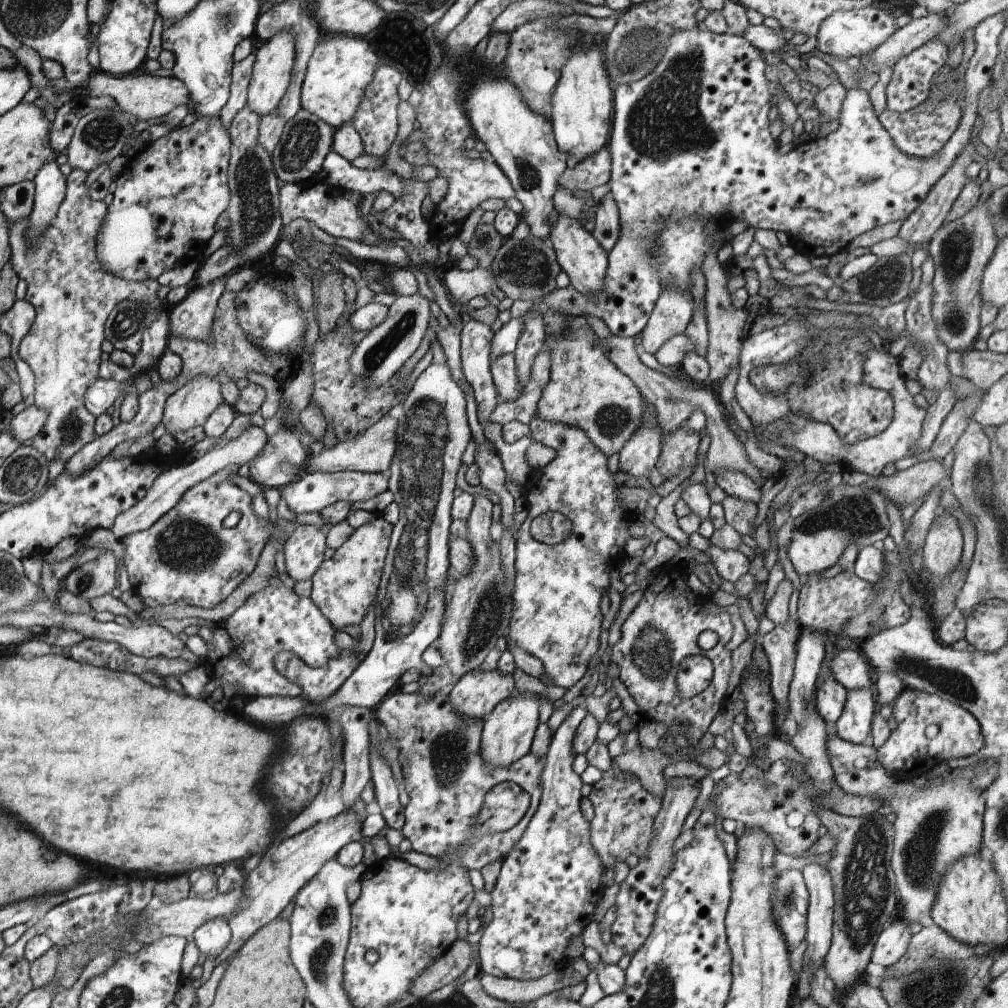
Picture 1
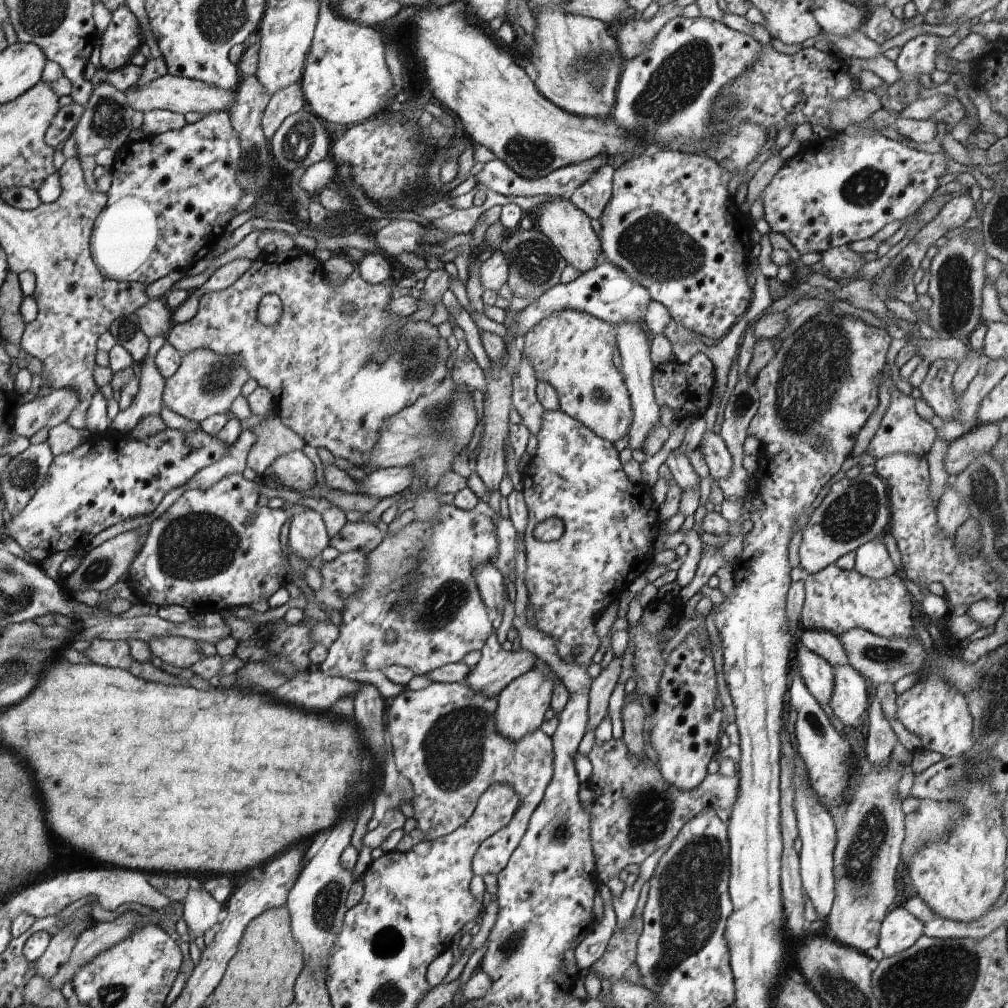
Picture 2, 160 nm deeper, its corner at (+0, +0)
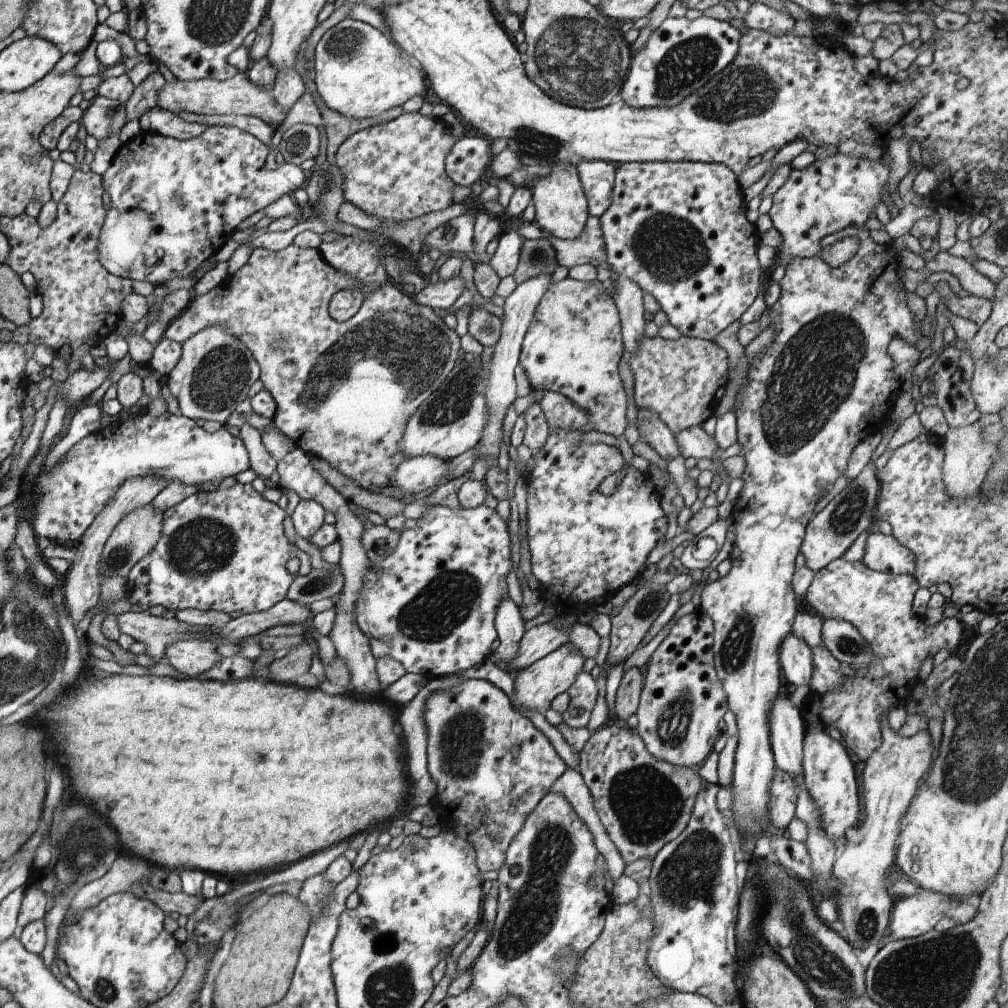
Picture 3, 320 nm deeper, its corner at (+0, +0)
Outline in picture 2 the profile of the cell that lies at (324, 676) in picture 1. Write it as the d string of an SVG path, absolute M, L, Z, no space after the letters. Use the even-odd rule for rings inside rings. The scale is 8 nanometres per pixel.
M450 500L438 510L436 520L430 522L410 522L400 532L385 534L384 540L375 550L368 553L368 574L364 586L358 594L344 602L342 620L340 620L340 636L328 649L328 656L318 666L326 676L347 676L360 671L384 670L391 665L410 668L414 675L424 675L434 668L459 663L470 652L482 650L486 640L494 633L493 615L485 606L474 580L474 566L490 563L490 558L499 553L496 538L496 522L498 512L488 501L480 500L471 510L460 510ZM416 568L416 576L410 576L410 570ZM410 576L410 578L408 578ZM402 588L414 588L414 600L408 604L393 604L400 598ZM398 610L398 615L396 613ZM393 630L398 637L389 643L385 639L385 631Z

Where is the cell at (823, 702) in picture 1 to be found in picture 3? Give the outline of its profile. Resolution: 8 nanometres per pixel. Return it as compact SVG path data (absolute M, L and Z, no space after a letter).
M792 632L782 640L778 654L784 682L795 687L809 685L813 671L811 648Z

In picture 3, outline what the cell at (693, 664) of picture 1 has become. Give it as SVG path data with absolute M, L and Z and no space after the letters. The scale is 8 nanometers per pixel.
M697 607L678 618L644 668L636 732L656 759L683 767L696 766L715 748L721 734L718 722L728 710L728 702L712 652L714 631L713 620Z

